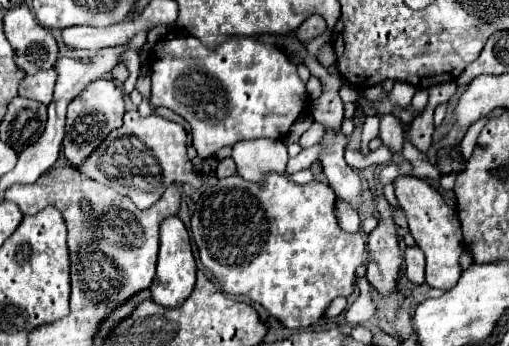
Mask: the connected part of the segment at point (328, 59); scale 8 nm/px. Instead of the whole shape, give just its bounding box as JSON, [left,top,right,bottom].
[317,44,335,68]

